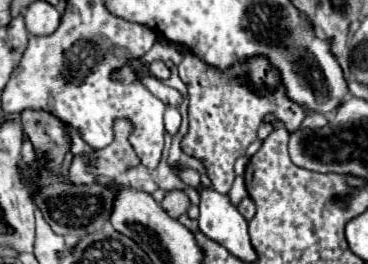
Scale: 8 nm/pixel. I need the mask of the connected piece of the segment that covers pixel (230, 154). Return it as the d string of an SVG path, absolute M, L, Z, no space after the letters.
M185 53L177 69L189 89L189 131L183 137L181 149L187 155L205 159L207 175L215 191L223 195L227 195L233 185L235 159L245 155L245 147L257 139L257 129L267 115L279 117L287 131L295 131L305 117L305 109L285 97L279 75L275 75L267 59L251 59L251 63L231 67L231 71L223 75L207 67L201 59L195 59L195 55Z

